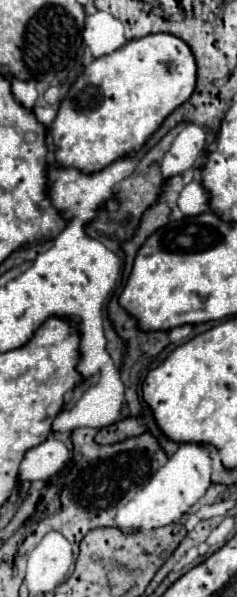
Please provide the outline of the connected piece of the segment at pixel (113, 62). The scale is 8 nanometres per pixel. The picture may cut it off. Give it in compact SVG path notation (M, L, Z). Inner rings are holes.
M148 34L136 40L128 40L116 52L100 56L88 64L70 86L64 102L58 108L58 116L50 126L50 134L56 146L56 162L64 168L84 170L84 174L92 174L92 170L104 170L104 166L124 158L124 154L140 150L144 142L160 128L166 116L192 96L194 86L196 62L184 40L172 34Z

